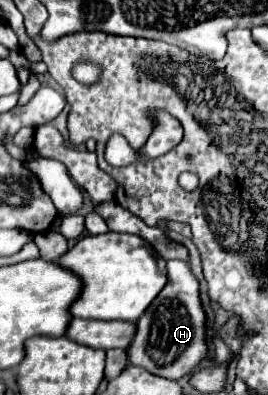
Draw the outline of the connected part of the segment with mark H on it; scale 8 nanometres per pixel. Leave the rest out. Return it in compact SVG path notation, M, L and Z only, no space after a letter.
M179 259L167 261L167 277L169 277L167 285L139 319L135 339L131 341L127 353L131 365L143 367L149 373L165 379L179 379L191 373L199 365L199 361L205 359L207 355L207 347L203 341L205 313L199 301L199 283L185 261Z

